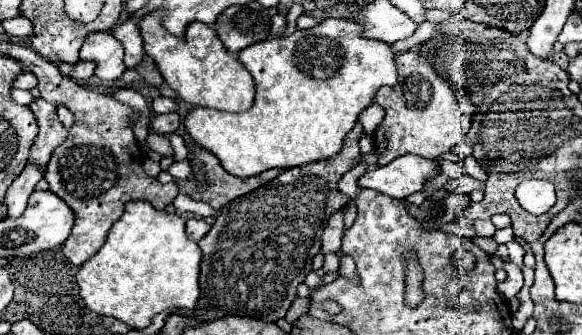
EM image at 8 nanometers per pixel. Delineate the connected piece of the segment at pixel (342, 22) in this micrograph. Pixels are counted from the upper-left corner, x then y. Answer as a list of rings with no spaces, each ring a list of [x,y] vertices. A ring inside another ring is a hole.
[[[325,19],[313,29],[249,45],[239,53],[239,61],[255,81],[257,93],[251,109],[241,113],[221,113],[217,109],[193,107],[183,121],[193,141],[213,153],[223,169],[235,177],[253,177],[273,167],[289,169],[337,155],[343,137],[353,129],[359,113],[373,103],[379,87],[397,83],[397,65],[391,45],[365,39],[363,27],[351,19]]]

